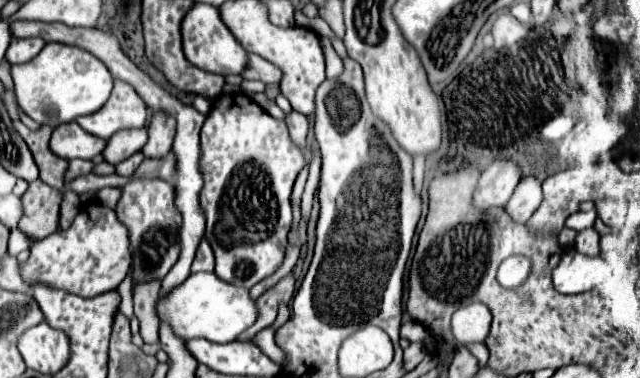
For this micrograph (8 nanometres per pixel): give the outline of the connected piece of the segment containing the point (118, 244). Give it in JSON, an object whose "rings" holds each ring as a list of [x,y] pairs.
{"rings":[[[91,201],[91,205],[81,205],[79,215],[75,217],[73,225],[67,231],[59,229],[55,235],[49,235],[31,247],[29,259],[21,265],[21,275],[29,285],[33,281],[43,281],[53,287],[67,289],[69,293],[75,293],[81,297],[97,297],[97,295],[115,291],[119,283],[125,279],[129,265],[131,265],[131,253],[129,253],[127,229],[117,221],[113,209],[103,207],[99,201]]]}

